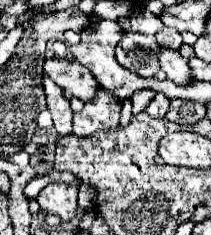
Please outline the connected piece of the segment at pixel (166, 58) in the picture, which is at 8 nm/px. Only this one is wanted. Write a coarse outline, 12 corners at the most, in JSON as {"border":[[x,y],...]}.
{"border":[[162,49],[160,67],[176,85],[194,79],[178,51]]}

